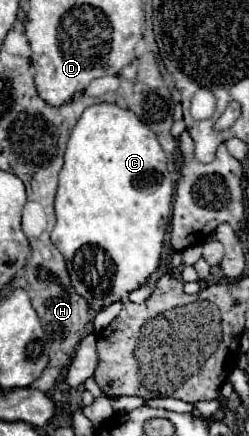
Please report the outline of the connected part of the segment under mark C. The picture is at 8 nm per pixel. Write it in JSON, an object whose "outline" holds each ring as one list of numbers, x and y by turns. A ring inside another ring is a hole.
{"outline":[[100,103,100,105,88,107,82,113,82,117,78,119,76,127,70,133,66,155,64,155,64,167,60,171,60,185,58,185,58,193,56,193,56,227,52,231,52,243,60,249,60,253,66,259,66,267,68,267,68,275,72,279,72,287,76,289,76,293,80,297,84,297,88,301,88,305,94,311,102,311,104,307,120,301,124,295,132,293,134,289,146,285,148,277,160,267,164,235,166,235,166,229,168,229,168,221,172,217,172,191,174,191,174,185,172,185,172,177,166,169,166,155,164,155,156,135,146,125,142,125,142,121,138,121,138,117,130,109,122,109,122,107,112,105,112,103]]}

